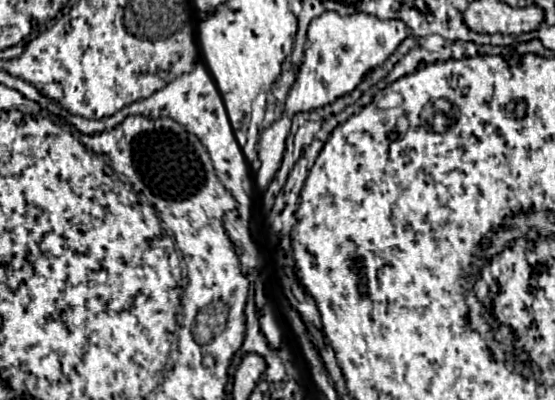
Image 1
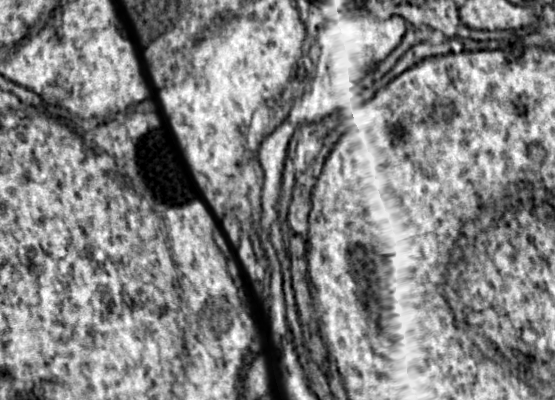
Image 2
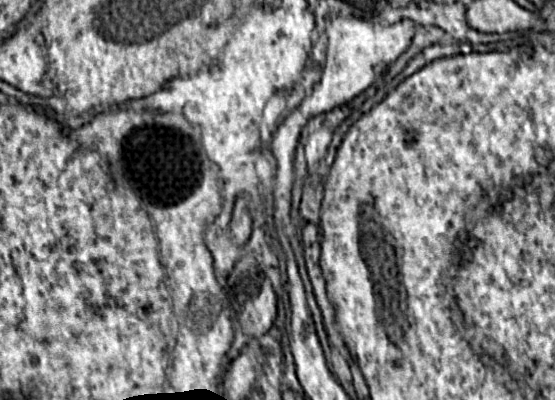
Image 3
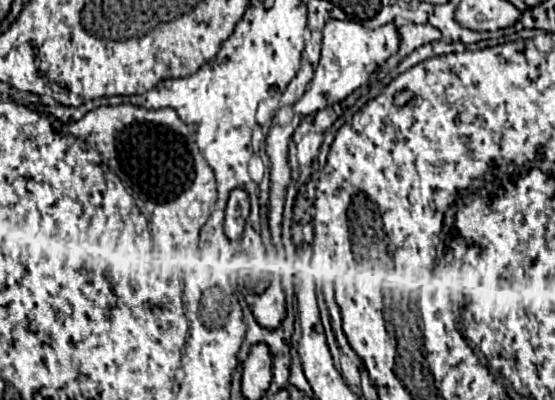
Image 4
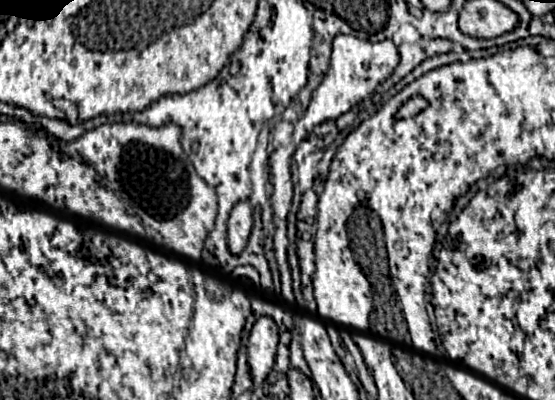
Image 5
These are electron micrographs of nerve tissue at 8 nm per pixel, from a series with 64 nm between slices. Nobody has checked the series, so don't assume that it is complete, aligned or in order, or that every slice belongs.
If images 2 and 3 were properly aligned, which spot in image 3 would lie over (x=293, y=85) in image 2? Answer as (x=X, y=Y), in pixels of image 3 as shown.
(x=303, y=75)

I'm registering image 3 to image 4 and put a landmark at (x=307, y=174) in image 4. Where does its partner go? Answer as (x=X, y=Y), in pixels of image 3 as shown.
(x=315, y=175)

